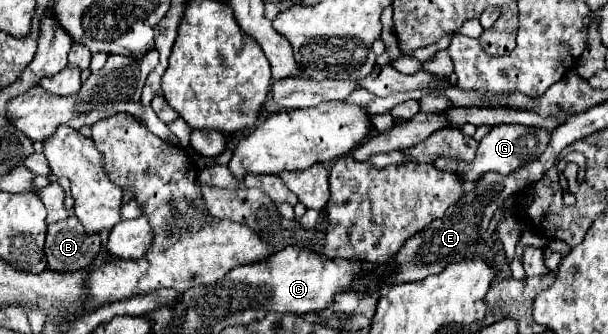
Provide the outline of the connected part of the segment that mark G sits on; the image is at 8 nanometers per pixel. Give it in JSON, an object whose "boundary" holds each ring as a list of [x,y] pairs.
{"boundary":[[[505,124],[505,126],[495,126],[481,142],[477,148],[477,156],[473,162],[459,164],[459,176],[463,180],[477,180],[485,172],[497,172],[497,174],[511,174],[513,170],[525,166],[525,162],[533,162],[539,158],[549,142],[549,132],[545,128],[535,128],[535,126],[523,126],[523,124]]]}

